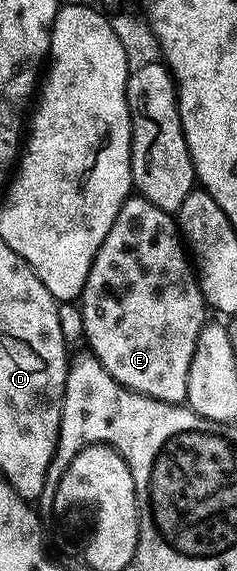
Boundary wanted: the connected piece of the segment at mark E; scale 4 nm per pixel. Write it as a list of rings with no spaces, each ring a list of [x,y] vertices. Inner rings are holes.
[[[141,196],[126,199],[120,216],[94,257],[82,289],[80,309],[84,320],[82,333],[85,345],[90,345],[87,346],[89,353],[98,357],[103,368],[121,386],[160,402],[186,402],[188,374],[198,337],[208,321],[208,307],[177,221],[167,211],[156,208],[156,204]]]

